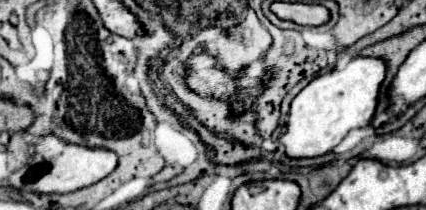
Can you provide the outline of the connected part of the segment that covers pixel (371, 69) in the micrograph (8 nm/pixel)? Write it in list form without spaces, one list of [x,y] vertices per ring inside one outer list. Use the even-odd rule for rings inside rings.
[[[353,58],[343,70],[331,70],[331,72],[311,80],[291,102],[287,132],[283,132],[279,138],[279,142],[285,146],[285,154],[289,158],[323,156],[323,154],[331,152],[347,136],[347,132],[367,126],[371,122],[371,116],[375,114],[377,90],[381,86],[383,78],[385,78],[385,62],[381,58]]]

